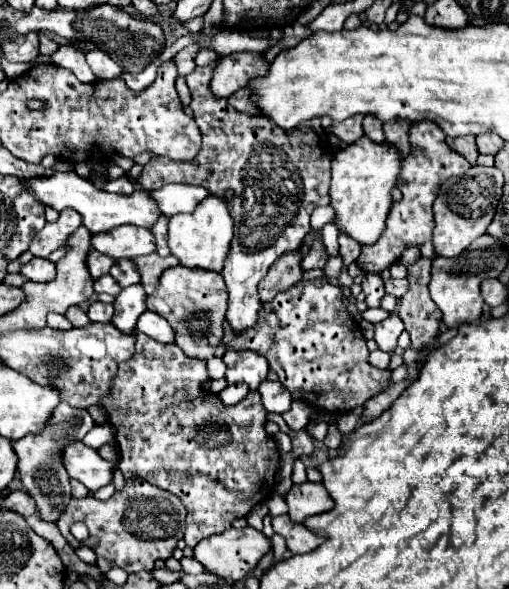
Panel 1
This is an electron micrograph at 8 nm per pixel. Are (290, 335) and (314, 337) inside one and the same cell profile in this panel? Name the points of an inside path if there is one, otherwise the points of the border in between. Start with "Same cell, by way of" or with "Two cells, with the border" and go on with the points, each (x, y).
Same cell, by way of (301, 343)

